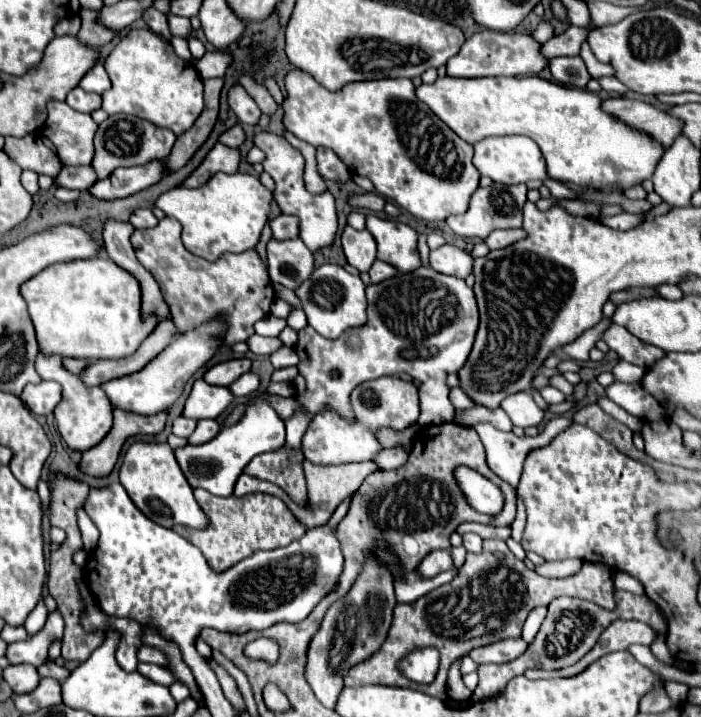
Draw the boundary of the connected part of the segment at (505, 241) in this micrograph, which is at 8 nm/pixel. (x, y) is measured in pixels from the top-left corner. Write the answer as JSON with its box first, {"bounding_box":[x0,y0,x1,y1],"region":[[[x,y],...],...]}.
{"bounding_box":[485,229,527,249],"region":[[[497,229],[495,233],[491,233],[485,243],[489,245],[489,249],[503,249],[509,247],[521,239],[525,239],[527,233],[523,229]]]}

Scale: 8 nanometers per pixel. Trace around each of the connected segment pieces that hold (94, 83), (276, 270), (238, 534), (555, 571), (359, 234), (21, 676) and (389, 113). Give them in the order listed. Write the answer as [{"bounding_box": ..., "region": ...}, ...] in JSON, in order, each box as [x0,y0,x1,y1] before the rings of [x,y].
[{"bounding_box":[79,63,111,93],"region":[[[97,63],[95,69],[91,69],[91,73],[87,73],[87,75],[81,79],[79,87],[87,89],[87,91],[93,91],[93,93],[103,93],[103,91],[107,91],[107,89],[111,87],[111,81],[109,81],[109,75],[107,75],[105,67],[103,67],[101,63]]]},{"bounding_box":[267,239,313,289],"region":[[[301,239],[269,241],[267,263],[273,283],[295,289],[313,273],[313,253]]]},{"bounding_box":[175,489,305,571],"region":[[[195,489],[195,499],[207,513],[211,527],[205,531],[195,531],[195,529],[175,529],[175,531],[189,543],[199,547],[201,553],[205,553],[209,565],[217,571],[229,569],[231,565],[235,565],[235,561],[249,557],[257,549],[275,549],[299,539],[299,535],[305,533],[305,527],[291,515],[285,503],[271,495],[251,493],[243,497],[235,495],[215,497],[203,489]]]},{"bounding_box":[535,559,581,577],"region":[[[563,559],[563,561],[543,563],[535,571],[539,575],[545,575],[545,577],[567,577],[567,575],[577,573],[579,569],[581,569],[581,561],[579,559]]]},{"bounding_box":[341,225,375,271],"region":[[[347,225],[341,235],[341,243],[347,263],[359,271],[369,271],[375,261],[375,239],[367,233],[367,229],[357,231]]]},{"bounding_box":[3,663,41,695],"region":[[[27,663],[9,665],[3,671],[3,675],[5,675],[5,681],[11,685],[11,689],[15,689],[17,695],[33,691],[39,685],[39,681],[41,681],[41,675],[37,673],[37,667],[27,665]]]},{"bounding_box":[283,71,479,221],"region":[[[291,71],[285,77],[287,99],[283,103],[283,125],[295,137],[307,141],[313,147],[329,147],[349,167],[351,173],[371,179],[375,191],[393,199],[417,219],[443,221],[449,215],[461,215],[469,209],[469,197],[479,187],[479,171],[471,163],[473,145],[461,141],[427,105],[415,97],[411,79],[379,79],[351,83],[343,93],[331,93],[323,89],[313,77],[303,71]]]}]

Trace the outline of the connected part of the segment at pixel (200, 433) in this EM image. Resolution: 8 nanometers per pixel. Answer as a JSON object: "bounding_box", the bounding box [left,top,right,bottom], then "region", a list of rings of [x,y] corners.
{"bounding_box":[189,419,219,445],"region":[[[201,419],[199,423],[197,423],[197,429],[189,435],[189,445],[203,445],[203,443],[207,443],[207,441],[211,441],[217,433],[219,433],[219,425],[217,425],[217,421],[213,421],[213,419]]]}

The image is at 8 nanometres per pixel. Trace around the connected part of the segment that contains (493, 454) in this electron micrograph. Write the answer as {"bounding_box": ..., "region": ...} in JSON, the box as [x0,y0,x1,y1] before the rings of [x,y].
{"bounding_box":[473,417,573,489],"region":[[[555,417],[555,419],[551,419],[551,421],[545,425],[543,433],[539,433],[537,437],[527,437],[527,435],[525,435],[525,437],[517,437],[517,435],[513,435],[513,433],[503,433],[503,431],[499,431],[499,429],[495,429],[491,423],[477,423],[473,429],[479,433],[481,443],[485,445],[489,469],[491,469],[497,477],[501,477],[503,481],[507,481],[513,489],[517,489],[519,479],[521,479],[521,471],[523,471],[523,461],[525,461],[525,457],[527,457],[533,449],[539,449],[539,447],[549,445],[553,437],[557,437],[559,433],[563,433],[563,431],[567,429],[567,425],[571,427],[573,421],[567,419],[567,417]]]}

